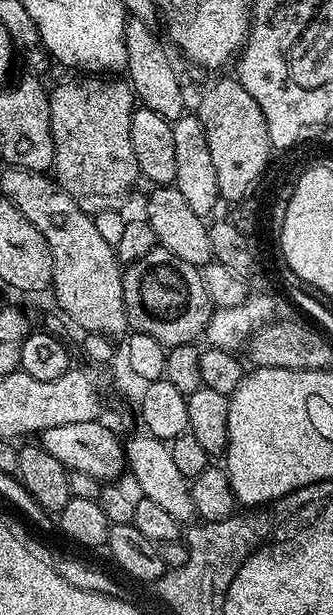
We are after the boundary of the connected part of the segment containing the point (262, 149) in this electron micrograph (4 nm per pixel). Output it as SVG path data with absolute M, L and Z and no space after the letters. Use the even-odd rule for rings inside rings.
M217 80L202 94L201 105L195 108L195 112L203 122L203 134L207 134L207 146L215 165L215 178L219 178L221 199L230 202L242 200L253 179L262 181L271 153L267 122L263 118L263 110L259 110L259 102L243 90L240 80Z

